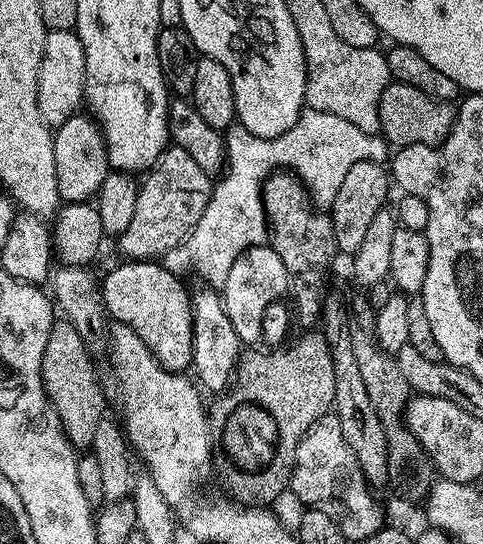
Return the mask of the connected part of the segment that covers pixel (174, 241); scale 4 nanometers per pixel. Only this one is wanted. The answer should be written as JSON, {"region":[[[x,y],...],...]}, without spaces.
{"region":[[[169,145],[139,184],[138,205],[126,233],[118,236],[120,251],[128,261],[156,261],[168,250],[180,246],[198,224],[210,201],[213,180],[186,153],[186,149]]]}

